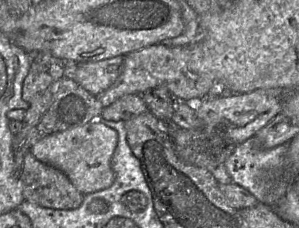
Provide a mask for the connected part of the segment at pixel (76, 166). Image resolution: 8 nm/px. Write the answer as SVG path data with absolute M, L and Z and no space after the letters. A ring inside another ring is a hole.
M88 122L64 131L56 132L36 142L30 149L39 161L62 171L83 195L109 188L115 175L111 159L118 142L115 130L98 122Z

